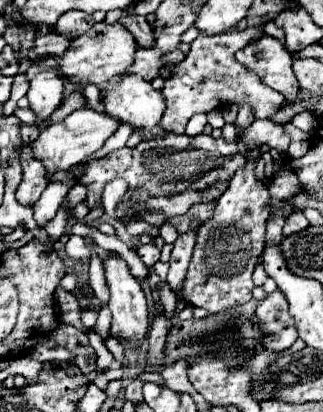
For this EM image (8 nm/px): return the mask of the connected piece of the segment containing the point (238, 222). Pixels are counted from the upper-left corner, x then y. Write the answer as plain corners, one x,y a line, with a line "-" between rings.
246,146
246,170
238,170
230,180
230,188
216,202
214,216
198,230
198,240
190,260
184,298
192,306
206,308
210,314
246,304
252,298
252,272
266,244
266,202
270,194
264,182
256,176
256,162
262,158
260,146

